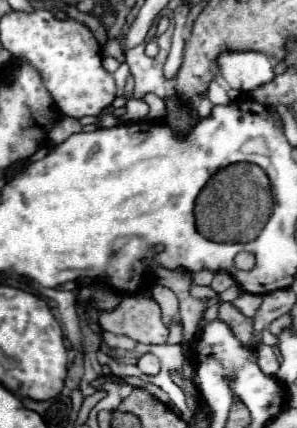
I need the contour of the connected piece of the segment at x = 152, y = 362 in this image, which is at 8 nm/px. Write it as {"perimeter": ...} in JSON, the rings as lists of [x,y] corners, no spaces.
{"perimeter":[[[145,354],[145,356],[141,356],[141,360],[139,360],[137,366],[139,366],[139,370],[141,370],[143,374],[149,374],[149,376],[153,376],[153,374],[157,374],[157,372],[161,370],[159,358],[153,356],[153,354]]]}

